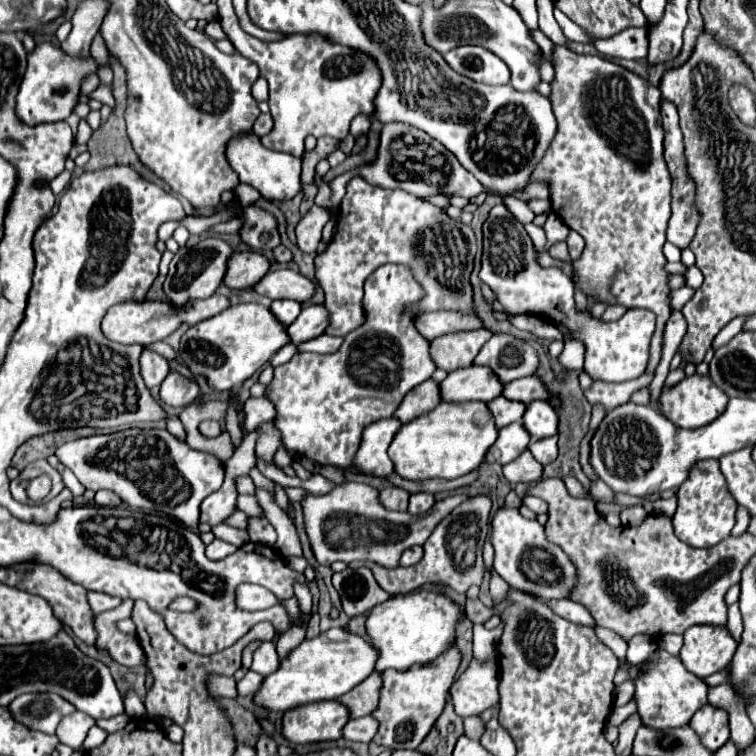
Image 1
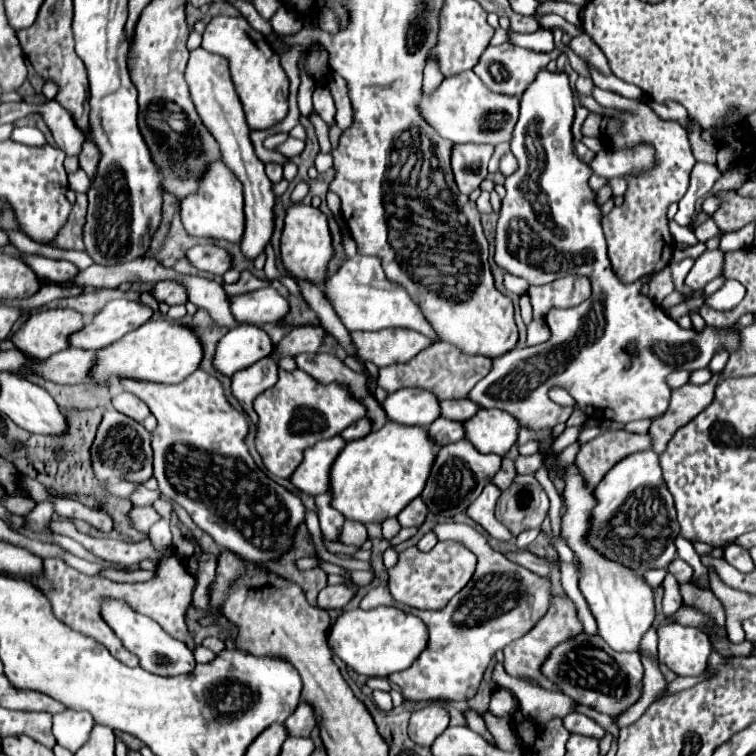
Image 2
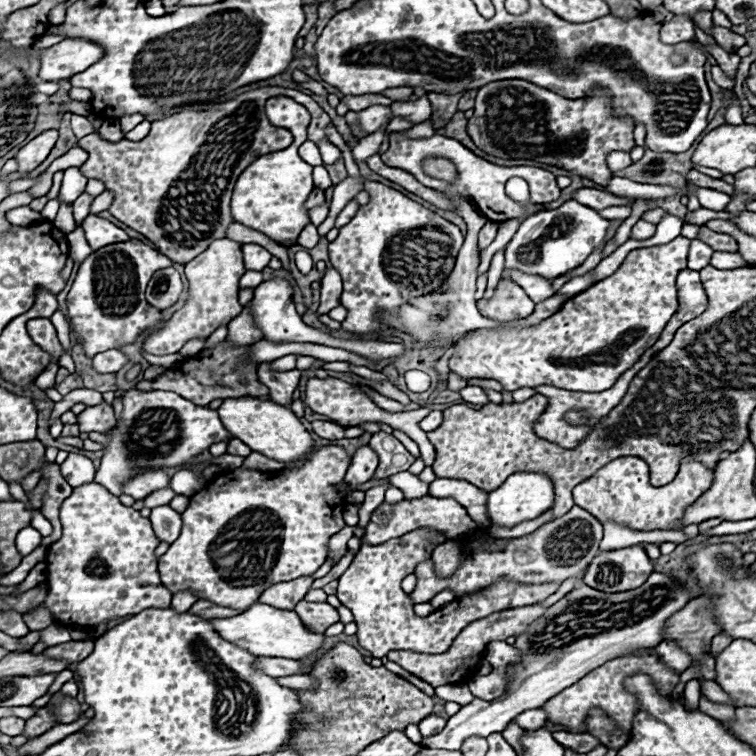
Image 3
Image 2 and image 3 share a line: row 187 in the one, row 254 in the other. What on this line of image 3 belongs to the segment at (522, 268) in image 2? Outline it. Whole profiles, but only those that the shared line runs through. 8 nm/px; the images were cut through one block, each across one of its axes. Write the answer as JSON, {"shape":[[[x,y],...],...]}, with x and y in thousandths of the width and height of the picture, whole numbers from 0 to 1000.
{"shape":[[[762,265],[746,267],[735,278],[717,278],[696,286],[669,325],[669,354],[685,354],[698,362],[712,362],[717,368],[733,370],[765,354],[799,317],[804,299],[807,294],[802,288],[791,286],[788,278],[780,278]]]}

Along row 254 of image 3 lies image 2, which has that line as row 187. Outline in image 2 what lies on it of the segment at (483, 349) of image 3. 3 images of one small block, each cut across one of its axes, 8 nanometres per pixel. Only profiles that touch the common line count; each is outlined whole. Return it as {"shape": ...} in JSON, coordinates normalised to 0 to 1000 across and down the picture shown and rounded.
{"shape":[[[783,116],[783,127],[796,140],[817,143],[820,172],[810,177],[810,196],[825,198],[839,196],[844,190],[860,190],[865,196],[868,217],[860,228],[844,228],[844,233],[825,233],[831,241],[831,251],[825,257],[823,272],[810,275],[804,286],[796,288],[796,304],[804,320],[804,341],[812,352],[812,360],[823,373],[839,373],[849,365],[860,365],[881,354],[892,336],[892,315],[884,304],[881,278],[889,267],[899,267],[899,262],[910,251],[913,228],[918,222],[918,206],[913,198],[907,172],[889,159],[870,159],[865,146],[852,135],[825,130],[812,122],[802,122],[796,116]]]}

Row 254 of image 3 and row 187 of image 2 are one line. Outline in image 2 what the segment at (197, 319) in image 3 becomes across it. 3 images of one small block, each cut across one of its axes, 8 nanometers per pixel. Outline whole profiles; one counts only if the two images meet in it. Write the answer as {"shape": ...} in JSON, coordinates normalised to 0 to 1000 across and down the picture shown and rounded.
{"shape":[[[294,212],[272,222],[272,233],[262,241],[262,254],[241,265],[241,294],[251,312],[259,315],[288,315],[302,320],[317,320],[323,310],[323,265],[320,265],[320,241],[294,217]]]}

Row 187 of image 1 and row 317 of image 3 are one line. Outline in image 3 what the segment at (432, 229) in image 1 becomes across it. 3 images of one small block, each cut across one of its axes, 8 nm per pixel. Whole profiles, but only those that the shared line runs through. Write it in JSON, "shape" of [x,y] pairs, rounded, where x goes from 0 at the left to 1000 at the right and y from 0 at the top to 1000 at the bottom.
{"shape":[[[481,238],[479,251],[484,251],[489,259],[487,270],[474,272],[468,288],[452,299],[447,315],[437,320],[437,347],[450,360],[455,373],[450,402],[460,407],[460,421],[452,426],[452,437],[468,442],[484,442],[508,434],[508,429],[500,426],[505,410],[521,413],[532,397],[571,386],[601,352],[601,344],[526,344],[526,320],[519,317],[529,310],[529,304],[563,299],[574,299],[585,307],[606,304],[606,299],[582,288],[571,278],[503,241]]]}

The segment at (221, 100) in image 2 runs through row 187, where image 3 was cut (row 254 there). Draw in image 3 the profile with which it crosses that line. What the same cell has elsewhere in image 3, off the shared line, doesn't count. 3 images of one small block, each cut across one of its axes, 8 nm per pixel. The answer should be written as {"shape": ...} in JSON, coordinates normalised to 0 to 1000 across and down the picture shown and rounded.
{"shape":[[[323,323],[320,325],[320,333],[323,333],[323,352],[325,357],[349,357],[360,341],[360,336],[341,325],[341,323]]]}

